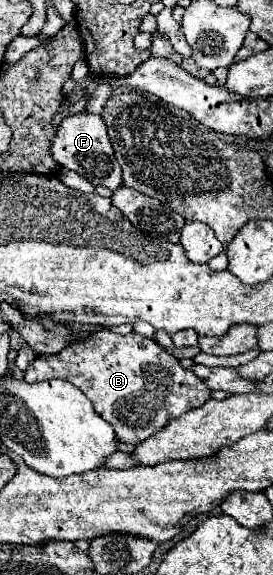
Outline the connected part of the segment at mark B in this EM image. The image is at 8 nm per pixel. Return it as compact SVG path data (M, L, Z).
M100 330L82 342L66 346L54 356L38 356L24 372L24 382L34 384L40 380L68 380L78 386L94 404L96 412L114 426L120 442L140 444L172 418L200 408L210 400L210 388L180 366L176 358L166 354L154 340L130 332L126 336L110 330Z

